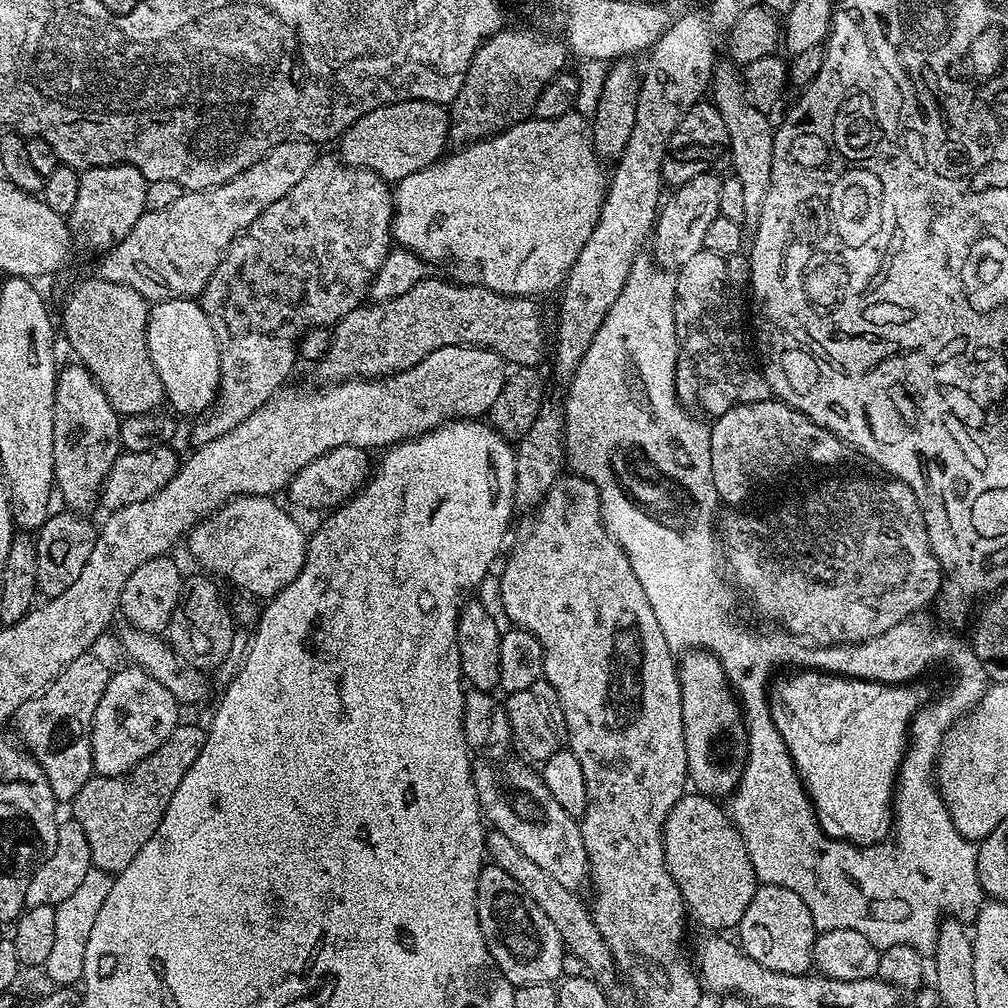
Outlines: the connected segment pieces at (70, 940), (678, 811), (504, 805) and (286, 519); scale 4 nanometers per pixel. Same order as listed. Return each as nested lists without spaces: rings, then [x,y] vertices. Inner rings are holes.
[[[92,868],[87,872],[87,876],[82,878],[80,887],[74,890],[69,898],[55,905],[53,949],[44,967],[44,974],[52,980],[53,985],[71,987],[83,979],[87,939],[90,938],[94,918],[98,918],[112,882],[113,877],[109,873]]]
[[[686,794],[678,802],[674,802],[674,810],[664,823],[664,865],[674,878],[678,890],[684,899],[684,907],[701,924],[704,930],[735,929],[742,922],[742,914],[746,914],[746,906],[750,906],[750,898],[754,898],[758,881],[756,871],[750,862],[750,854],[732,824],[732,818],[723,807],[720,808],[715,799],[703,794]]]
[[[512,759],[477,763],[473,767],[472,781],[481,813],[495,831],[506,835],[522,854],[533,859],[546,874],[550,874],[550,878],[566,886],[566,890],[579,893],[580,887],[583,884],[585,887],[590,880],[588,855],[582,842],[579,821],[554,800],[535,767],[527,763],[519,764]]]
[[[236,496],[222,505],[217,512],[195,524],[186,537],[188,552],[201,564],[205,573],[213,577],[225,576],[236,588],[249,592],[252,596],[271,598],[283,588],[290,586],[306,562],[308,536],[300,529],[300,524],[284,508],[276,505],[275,499],[266,496]]]

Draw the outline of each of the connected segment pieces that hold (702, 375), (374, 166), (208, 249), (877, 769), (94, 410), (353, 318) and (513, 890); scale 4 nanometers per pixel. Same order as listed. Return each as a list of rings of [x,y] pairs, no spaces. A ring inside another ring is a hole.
[[[702,251],[694,254],[694,258],[690,258],[690,262],[686,262],[675,273],[676,278],[676,301],[674,302],[674,326],[676,327],[676,396],[681,404],[689,409],[697,410],[701,408],[705,412],[703,415],[708,418],[715,418],[726,414],[726,410],[730,410],[734,406],[742,406],[743,404],[753,404],[754,402],[762,402],[769,399],[770,389],[761,365],[758,363],[757,357],[748,353],[748,344],[750,348],[750,336],[744,333],[744,303],[750,300],[750,273],[748,271],[748,261],[743,255],[727,256],[726,254],[712,253],[710,251]]]
[[[403,100],[387,104],[370,114],[362,114],[339,137],[338,155],[346,164],[356,168],[368,168],[384,180],[395,182],[437,163],[449,147],[448,125],[450,112],[445,105],[425,100]]]
[[[303,138],[283,140],[275,144],[261,160],[254,162],[242,174],[230,178],[222,186],[197,192],[185,191],[178,202],[162,210],[145,211],[138,222],[109,252],[99,257],[99,279],[122,282],[138,294],[153,301],[165,298],[196,298],[214,274],[224,252],[270,206],[285,194],[290,194],[314,166],[317,145]]]
[[[859,680],[852,704],[844,704],[844,712],[840,712],[840,716],[846,720],[844,728],[840,728],[840,732],[824,732],[824,736],[820,736],[820,732],[813,732],[813,724],[808,724],[808,720],[796,720],[796,712],[792,712],[792,708],[780,708],[780,712],[776,712],[773,720],[775,728],[781,734],[804,783],[820,829],[835,840],[847,840],[849,844],[862,846],[868,844],[868,840],[880,840],[880,836],[884,836],[884,828],[893,824],[892,801],[897,771],[907,748],[908,726],[924,702],[922,692],[916,686]]]
[[[71,362],[56,373],[54,394],[54,481],[58,496],[77,514],[87,513],[87,508],[99,501],[110,466],[120,457],[121,417],[110,406],[96,377],[85,370],[83,364]]]
[[[419,280],[406,294],[393,300],[369,303],[342,317],[331,329],[332,341],[324,356],[315,365],[324,382],[357,378],[379,378],[401,372],[426,358],[442,346],[468,344],[471,348],[488,348],[509,365],[536,368],[544,356],[544,320],[535,299],[527,296],[503,296],[475,282],[451,284],[448,280]]]
[[[491,862],[480,869],[476,887],[476,909],[478,922],[486,946],[502,974],[514,986],[521,984],[555,985],[565,975],[564,956],[566,949],[554,922],[534,906],[534,902],[502,870]]]

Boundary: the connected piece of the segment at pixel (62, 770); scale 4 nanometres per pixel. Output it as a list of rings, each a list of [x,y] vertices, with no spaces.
[[[85,654],[74,658],[62,674],[58,674],[55,682],[45,692],[39,692],[34,698],[30,698],[16,711],[14,725],[15,735],[19,743],[28,749],[28,753],[42,766],[46,778],[50,782],[50,790],[54,790],[57,801],[70,802],[86,786],[86,782],[94,775],[92,766],[92,723],[94,714],[98,710],[98,702],[102,702],[102,694],[108,685],[110,668],[107,668],[98,657],[93,654]]]

